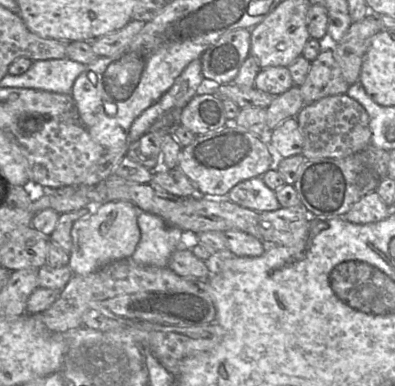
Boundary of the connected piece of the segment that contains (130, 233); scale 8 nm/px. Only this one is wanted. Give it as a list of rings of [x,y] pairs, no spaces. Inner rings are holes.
[[[108,201],[75,221],[71,229],[72,249],[68,262],[73,275],[92,273],[111,262],[130,258],[140,241],[138,214],[138,208],[129,201]]]

